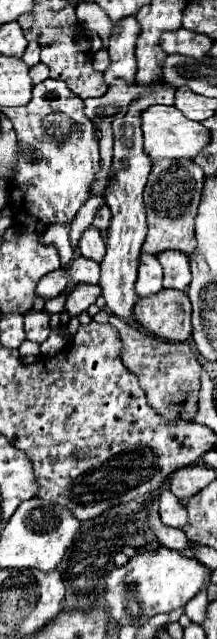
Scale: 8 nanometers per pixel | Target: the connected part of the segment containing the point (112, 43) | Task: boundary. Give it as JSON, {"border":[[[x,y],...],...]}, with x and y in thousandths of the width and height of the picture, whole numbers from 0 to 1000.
{"border":[[[627,25],[562,28],[525,38],[507,63],[498,63],[498,81],[516,91],[507,106],[479,113],[488,131],[507,131],[525,122],[618,125],[627,119],[627,94],[618,94],[618,69],[636,59],[636,31]]]}

